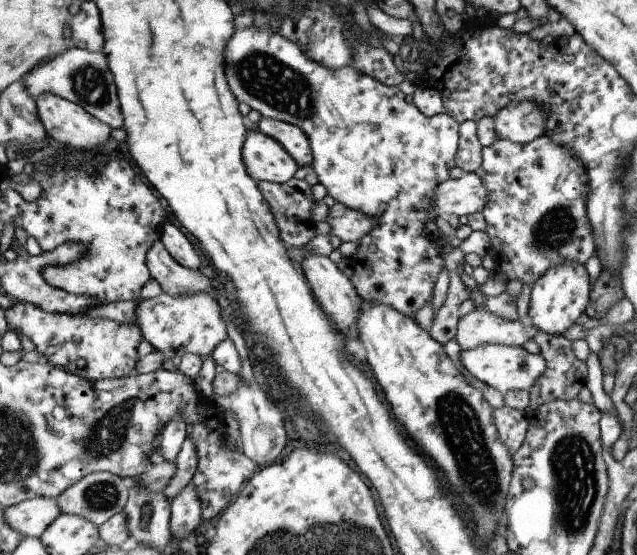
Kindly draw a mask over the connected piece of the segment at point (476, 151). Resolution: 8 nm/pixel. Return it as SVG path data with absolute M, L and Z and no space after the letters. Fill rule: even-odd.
M467 121L460 124L460 150L457 153L456 166L466 173L478 173L483 166L483 149L478 137L478 123Z

